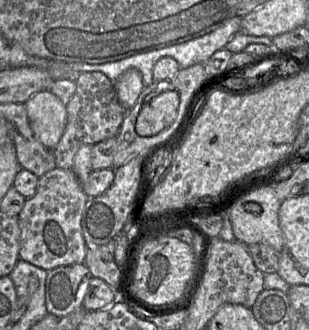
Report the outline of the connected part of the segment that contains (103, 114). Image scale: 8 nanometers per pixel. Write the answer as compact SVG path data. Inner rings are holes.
M100 72L81 73L75 80L76 90L66 105L67 122L64 133L52 150L56 168L71 170L74 157L83 145L95 145L115 137L119 132L125 110L121 106L114 83Z

